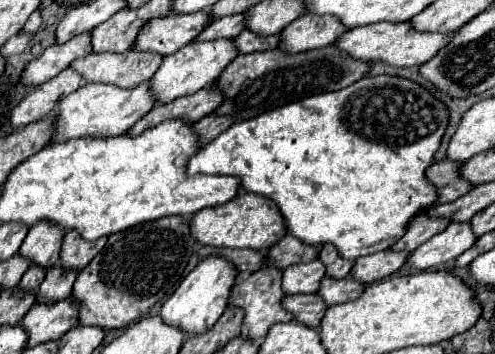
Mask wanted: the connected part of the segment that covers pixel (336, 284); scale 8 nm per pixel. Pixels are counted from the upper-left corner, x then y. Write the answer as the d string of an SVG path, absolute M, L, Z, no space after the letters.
M324 277L320 281L318 297L322 297L326 307L332 307L332 305L340 305L340 303L358 299L362 295L362 291L364 291L364 285L352 277L348 277L348 279Z

